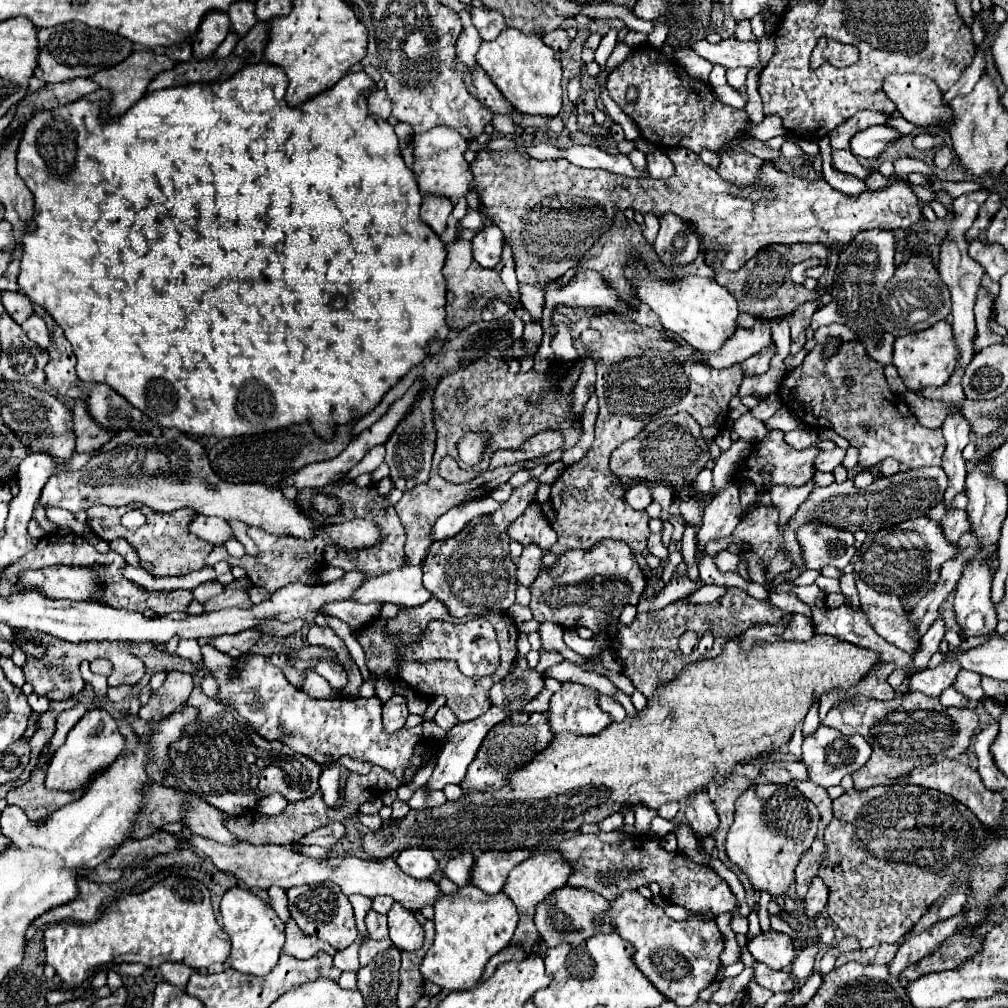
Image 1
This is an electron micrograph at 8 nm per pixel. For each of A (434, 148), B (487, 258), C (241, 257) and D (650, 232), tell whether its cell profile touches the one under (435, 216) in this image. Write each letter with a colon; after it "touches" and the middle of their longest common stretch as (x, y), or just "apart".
A: touches (440, 195)
B: apart
C: touches (423, 220)
D: apart

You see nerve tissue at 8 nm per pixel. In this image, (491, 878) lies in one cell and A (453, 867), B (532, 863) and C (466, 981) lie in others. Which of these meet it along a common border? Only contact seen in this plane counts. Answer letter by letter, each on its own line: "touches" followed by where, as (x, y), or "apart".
A: touches (471, 869)
B: touches (514, 867)
C: touches (484, 891)

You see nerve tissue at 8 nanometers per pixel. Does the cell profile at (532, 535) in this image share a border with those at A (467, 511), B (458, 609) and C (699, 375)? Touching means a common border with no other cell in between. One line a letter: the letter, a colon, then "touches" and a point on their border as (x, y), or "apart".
A: apart
B: touches (516, 520)
C: touches (556, 534)

